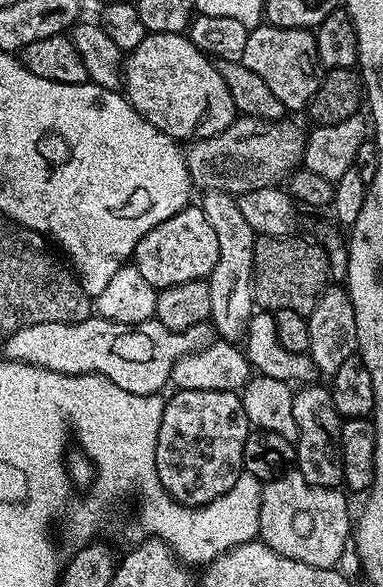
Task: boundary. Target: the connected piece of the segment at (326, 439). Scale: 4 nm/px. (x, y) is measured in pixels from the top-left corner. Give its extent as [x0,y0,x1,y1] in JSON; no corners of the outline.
[293,384,344,487]

